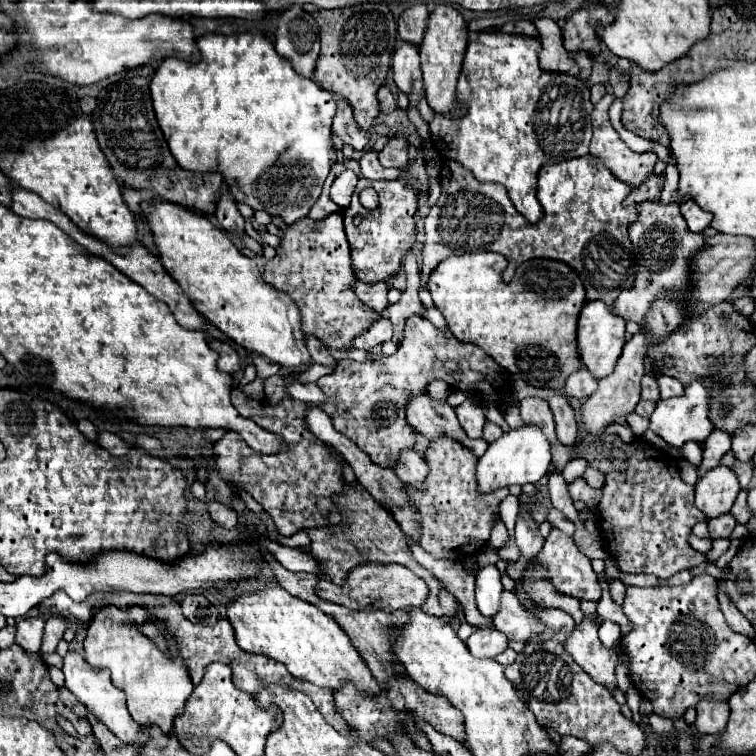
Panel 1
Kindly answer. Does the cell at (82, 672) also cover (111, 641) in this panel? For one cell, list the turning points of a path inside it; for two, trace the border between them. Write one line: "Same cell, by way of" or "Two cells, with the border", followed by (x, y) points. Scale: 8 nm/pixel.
Two cells, with the border (83, 654), (85, 661), (93, 668), (110, 670), (112, 683), (126, 694), (128, 711), (132, 719), (141, 726)

